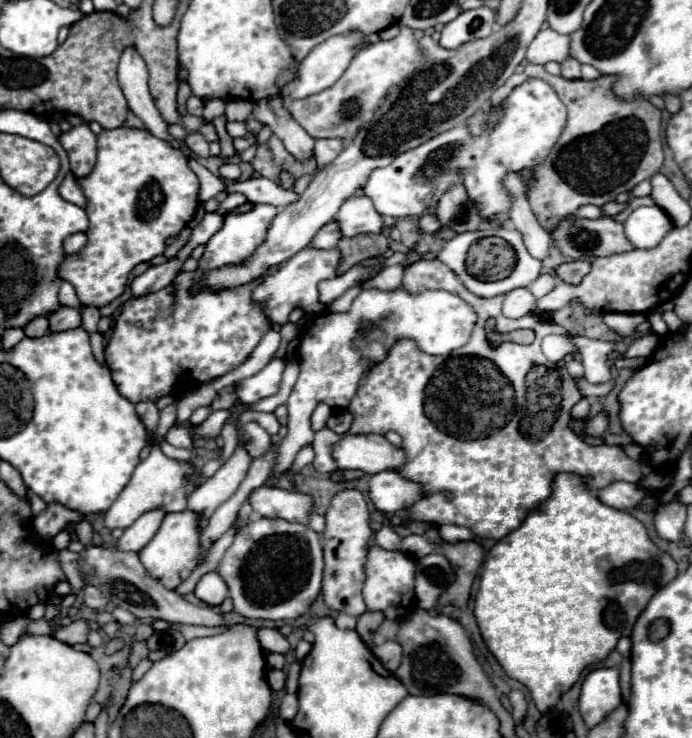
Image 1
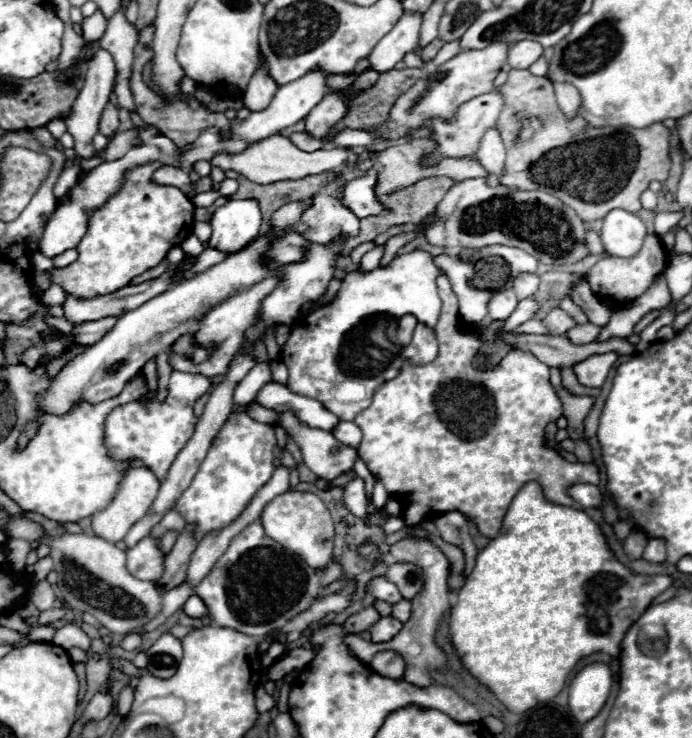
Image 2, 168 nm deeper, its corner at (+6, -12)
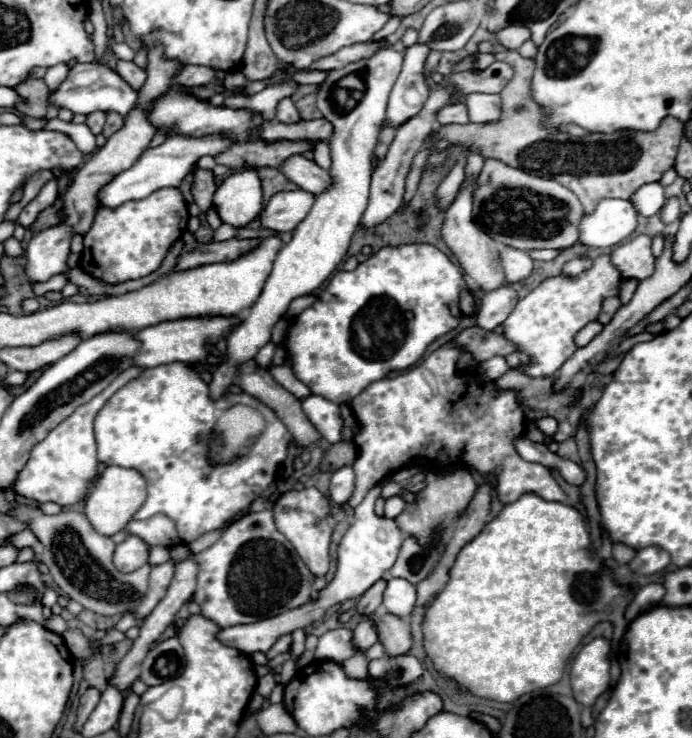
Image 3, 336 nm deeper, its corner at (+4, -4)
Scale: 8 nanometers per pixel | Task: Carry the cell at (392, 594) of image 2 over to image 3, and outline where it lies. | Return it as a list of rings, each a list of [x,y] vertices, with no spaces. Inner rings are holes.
[[[390,578],[384,592],[384,608],[396,616],[410,616],[416,602],[416,588],[408,580]]]

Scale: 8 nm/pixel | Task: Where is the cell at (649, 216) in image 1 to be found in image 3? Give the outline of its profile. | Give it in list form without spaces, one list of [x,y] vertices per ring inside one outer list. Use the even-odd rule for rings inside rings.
[[[602,200],[596,212],[586,214],[580,222],[580,242],[584,246],[610,248],[634,234],[638,212],[630,200]]]

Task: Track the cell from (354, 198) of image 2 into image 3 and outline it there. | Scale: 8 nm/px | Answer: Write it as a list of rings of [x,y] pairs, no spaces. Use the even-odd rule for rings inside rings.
[[[292,156],[282,164],[282,172],[296,182],[302,190],[318,194],[322,192],[322,188],[326,188],[326,184],[330,184],[330,172],[322,170],[320,166],[316,166],[312,160],[304,158],[304,156]]]

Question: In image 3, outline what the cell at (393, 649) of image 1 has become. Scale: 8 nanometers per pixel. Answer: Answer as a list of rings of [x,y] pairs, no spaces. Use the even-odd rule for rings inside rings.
[[[372,614],[368,616],[376,622],[378,638],[386,650],[386,656],[402,656],[410,650],[410,624],[394,614]]]

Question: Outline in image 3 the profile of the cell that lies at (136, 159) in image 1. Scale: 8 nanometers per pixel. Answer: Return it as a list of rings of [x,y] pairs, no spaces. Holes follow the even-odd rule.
[[[160,188],[144,200],[132,200],[118,208],[100,208],[96,212],[92,228],[88,230],[88,234],[84,234],[84,250],[82,250],[78,266],[108,286],[116,286],[116,284],[122,284],[122,282],[128,282],[134,278],[148,276],[162,264],[168,248],[178,238],[182,238],[182,234],[186,232],[186,226],[188,226],[188,218],[190,218],[188,208],[186,208],[184,196],[178,188]]]

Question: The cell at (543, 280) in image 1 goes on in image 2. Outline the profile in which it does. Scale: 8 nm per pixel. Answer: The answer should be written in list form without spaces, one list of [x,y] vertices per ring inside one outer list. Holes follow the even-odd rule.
[[[522,272],[522,274],[518,274],[518,276],[514,278],[514,292],[516,292],[516,296],[518,296],[520,300],[524,300],[524,298],[530,298],[530,296],[536,294],[538,284],[540,284],[540,278],[538,278],[536,274],[526,274],[526,272]]]

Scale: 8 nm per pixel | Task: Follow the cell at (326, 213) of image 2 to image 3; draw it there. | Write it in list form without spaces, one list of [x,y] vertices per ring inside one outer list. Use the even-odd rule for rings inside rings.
[[[278,192],[262,210],[260,222],[264,228],[272,228],[276,232],[294,232],[294,228],[306,218],[306,212],[310,212],[312,204],[312,192]]]

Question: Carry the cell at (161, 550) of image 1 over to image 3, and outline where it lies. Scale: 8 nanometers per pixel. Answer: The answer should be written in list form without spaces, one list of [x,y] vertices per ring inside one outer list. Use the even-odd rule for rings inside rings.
[[[128,536],[122,544],[118,544],[114,552],[114,564],[122,572],[134,572],[142,564],[148,564],[150,546],[140,536]]]

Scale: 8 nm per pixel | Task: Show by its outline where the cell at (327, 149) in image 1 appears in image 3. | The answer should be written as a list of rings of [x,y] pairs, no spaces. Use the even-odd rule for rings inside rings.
[[[284,98],[280,104],[278,104],[278,112],[276,112],[276,120],[282,120],[282,124],[298,124],[302,122],[294,102],[290,98]]]

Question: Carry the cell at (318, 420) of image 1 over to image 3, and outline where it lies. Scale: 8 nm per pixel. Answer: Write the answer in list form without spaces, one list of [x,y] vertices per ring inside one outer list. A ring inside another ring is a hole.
[[[310,394],[302,400],[304,414],[308,420],[320,430],[320,434],[328,442],[340,442],[342,440],[342,416],[340,416],[340,406],[326,400],[324,396]]]

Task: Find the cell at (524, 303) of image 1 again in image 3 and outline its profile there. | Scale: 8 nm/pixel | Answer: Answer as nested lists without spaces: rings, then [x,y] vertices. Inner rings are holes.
[[[474,182],[464,192],[460,192],[458,198],[452,202],[452,206],[444,212],[444,222],[442,222],[440,234],[442,234],[442,240],[446,242],[446,246],[458,258],[458,262],[464,270],[464,278],[470,284],[470,288],[476,286],[482,292],[492,292],[494,288],[506,286],[506,276],[502,276],[502,264],[500,264],[500,254],[502,254],[504,246],[494,242],[486,232],[482,232],[472,222],[472,190],[474,190]]]

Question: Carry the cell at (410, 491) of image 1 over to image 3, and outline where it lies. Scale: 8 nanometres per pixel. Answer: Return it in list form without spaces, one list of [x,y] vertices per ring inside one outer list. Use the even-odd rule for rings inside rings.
[[[344,466],[332,474],[330,480],[330,498],[336,504],[346,504],[354,492],[354,470]]]

